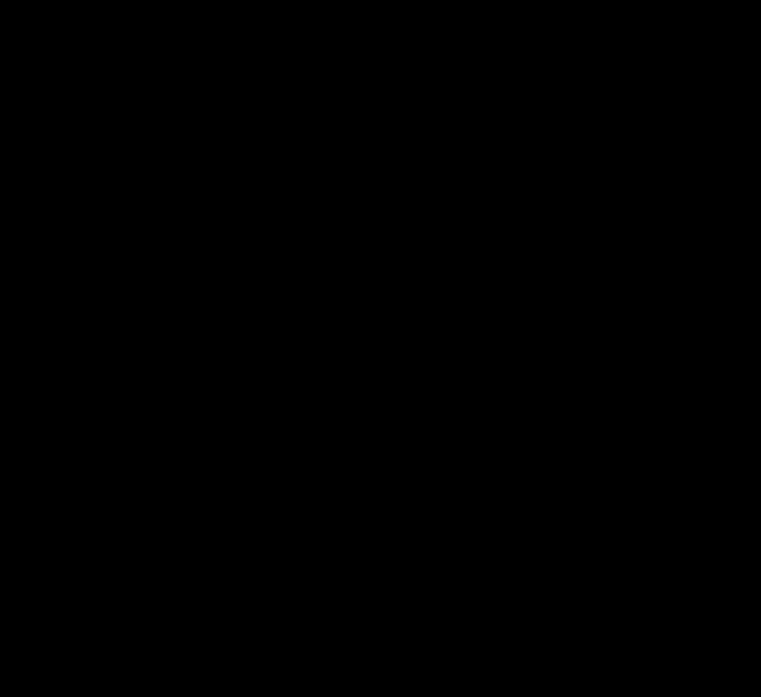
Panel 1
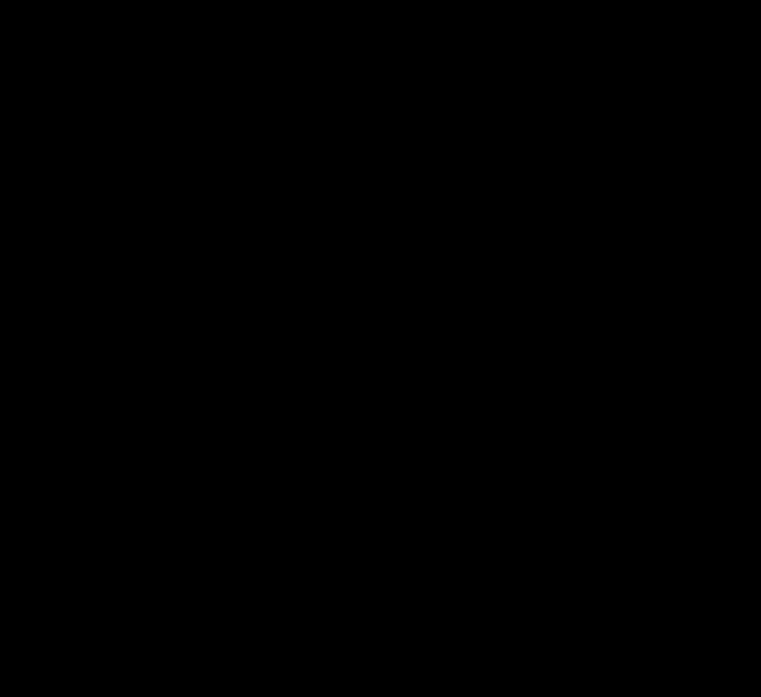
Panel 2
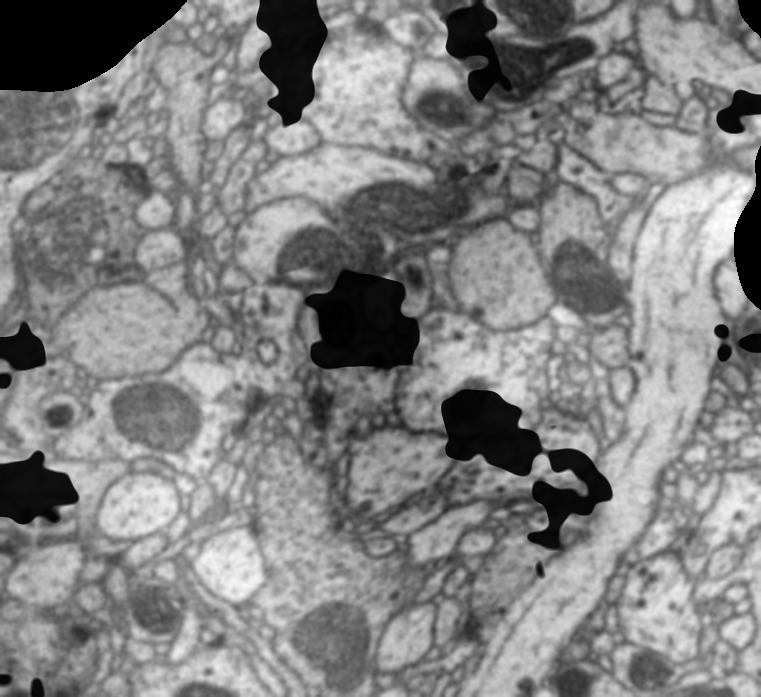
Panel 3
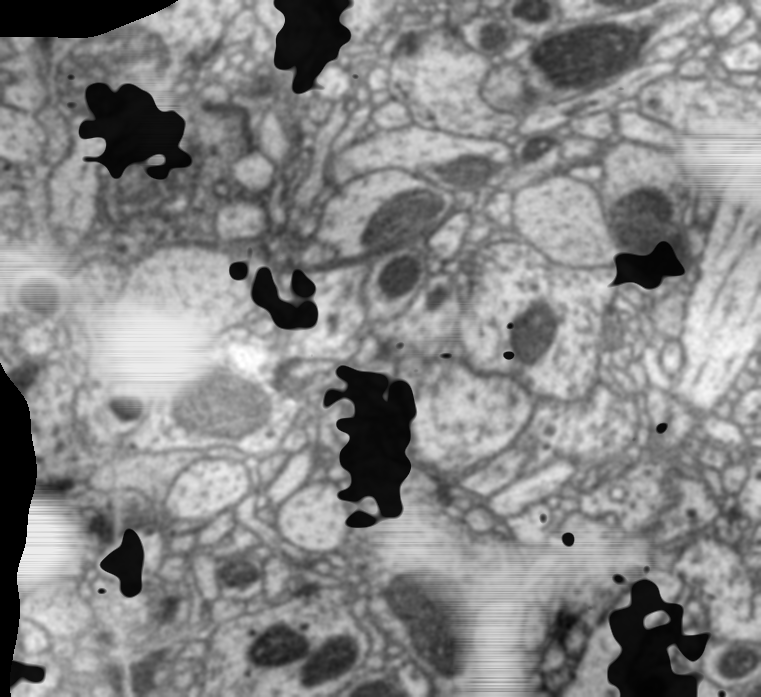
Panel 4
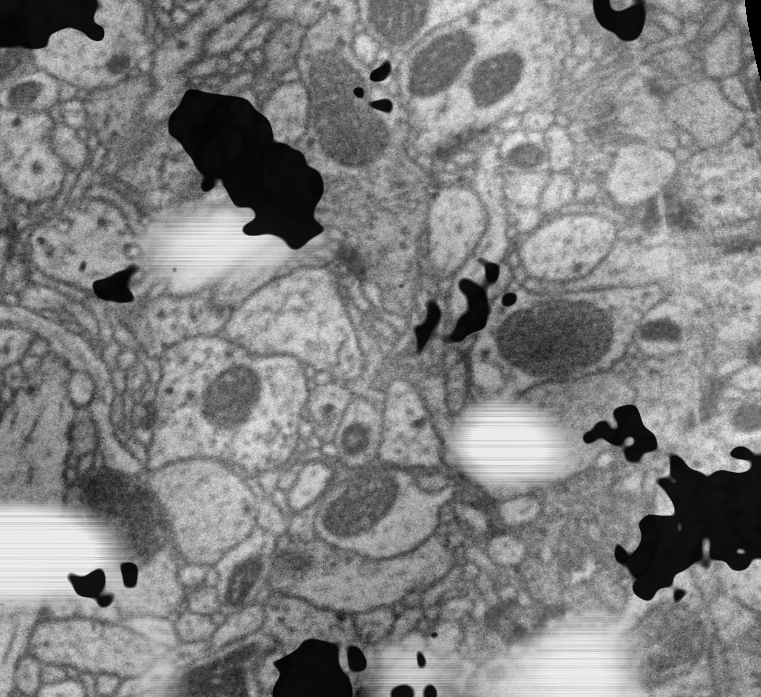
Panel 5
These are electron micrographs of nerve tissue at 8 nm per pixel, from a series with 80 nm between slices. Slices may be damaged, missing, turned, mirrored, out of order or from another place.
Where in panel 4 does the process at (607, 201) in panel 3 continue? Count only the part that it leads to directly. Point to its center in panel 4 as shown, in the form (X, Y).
(634, 127)

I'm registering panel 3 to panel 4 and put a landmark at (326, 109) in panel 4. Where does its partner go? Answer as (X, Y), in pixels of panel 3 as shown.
(219, 146)

